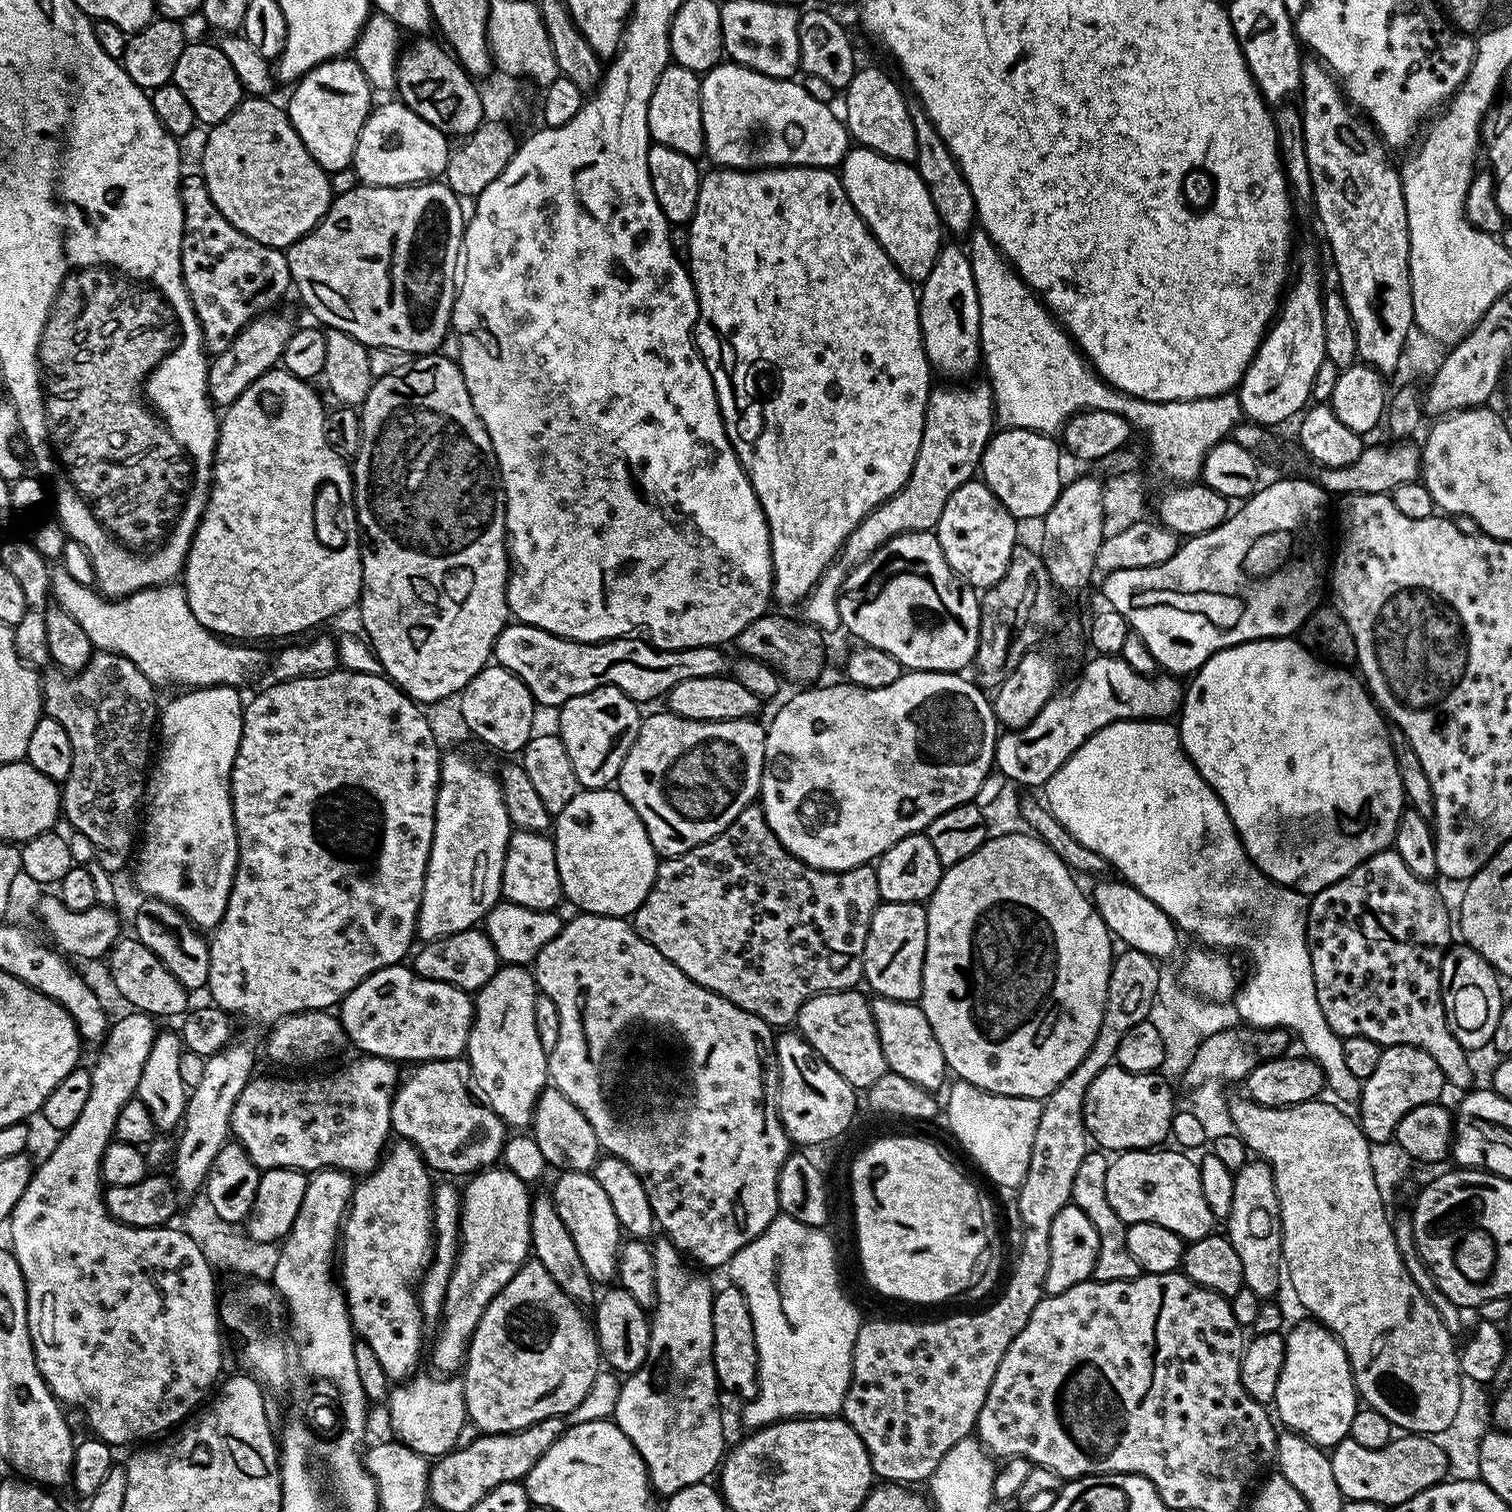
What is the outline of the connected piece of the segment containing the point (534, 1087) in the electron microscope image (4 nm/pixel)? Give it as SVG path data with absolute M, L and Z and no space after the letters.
M504 964L497 967L490 982L474 996L466 1064L471 1079L480 1080L483 1103L509 1129L527 1129L531 1125L536 1102L550 1080L548 1052L538 1038L538 1026L534 1022L537 995L536 981L527 967Z

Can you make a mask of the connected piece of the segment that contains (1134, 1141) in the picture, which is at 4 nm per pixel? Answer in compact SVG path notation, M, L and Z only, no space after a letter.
M1113 1062L1088 1084L1084 1099L1084 1121L1097 1149L1108 1154L1152 1150L1172 1131L1172 1117L1178 1105L1172 1101L1172 1088L1159 1071L1131 1072Z

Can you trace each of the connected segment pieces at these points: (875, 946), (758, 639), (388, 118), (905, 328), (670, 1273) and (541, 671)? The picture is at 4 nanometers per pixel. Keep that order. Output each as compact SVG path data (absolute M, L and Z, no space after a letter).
M884 902L877 907L870 922L870 930L864 947L864 974L877 997L886 1000L920 999L924 981L924 955L928 933L928 910L923 903Z
M765 614L750 622L739 632L734 646L741 651L740 654L749 659L761 660L771 665L785 681L792 681L796 686L808 686L817 683L824 668L826 656L825 635L820 629L803 620L790 620L784 616Z
M395 103L373 107L362 126L362 134L358 134L350 167L356 171L361 185L401 188L403 184L432 182L443 177L444 167L448 165L449 137L418 118L404 103Z
M803 166L759 170L717 167L712 171L716 172L705 171L701 175L698 206L687 225L690 246L686 267L692 285L696 288L698 305L694 343L714 382L728 441L732 443L764 511L770 534L772 594L775 603L796 606L812 593L832 561L839 557L840 549L858 522L898 490L902 490L902 486L906 486L918 458L918 446L922 446L924 415L928 393L934 387L934 373L924 353L917 289L913 281L896 269L895 262L877 242L875 234L868 229L858 210L854 210L844 184L835 171Z
M663 1261L656 1269L656 1299L650 1316L648 1333L648 1359L644 1367L631 1373L616 1396L616 1425L630 1438L630 1442L640 1451L640 1457L648 1467L651 1487L661 1497L672 1496L691 1484L709 1479L708 1475L719 1469L725 1455L724 1424L720 1412L715 1408L718 1383L712 1361L714 1326L712 1325L712 1301L714 1288L708 1285L704 1276L683 1268L674 1261Z
M509 622L496 639L494 660L499 667L513 672L528 687L532 699L541 709L556 710L570 698L578 698L582 694L590 694L590 690L598 690L606 686L614 686L618 690L622 690L622 694L626 694L631 700L636 701L637 705L644 706L647 700L656 700L659 696L660 699L667 697L668 691L674 686L678 686L678 682L686 682L686 678L714 678L725 675L729 671L730 660L728 664L728 656L724 651L723 647L715 644L666 650L665 648L653 648L647 640L639 638L600 640L596 644L587 644L555 636L538 626Z

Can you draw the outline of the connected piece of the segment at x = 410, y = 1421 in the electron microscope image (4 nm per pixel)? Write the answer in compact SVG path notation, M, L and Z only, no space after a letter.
M435 1375L419 1376L409 1379L403 1386L393 1387L396 1389L388 1396L388 1420L396 1431L395 1439L401 1444L425 1458L439 1458L457 1445L459 1440L456 1439L463 1434L468 1420L464 1381Z

